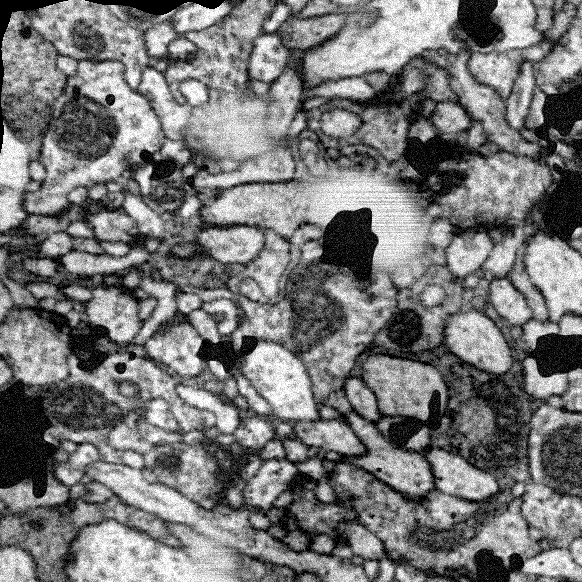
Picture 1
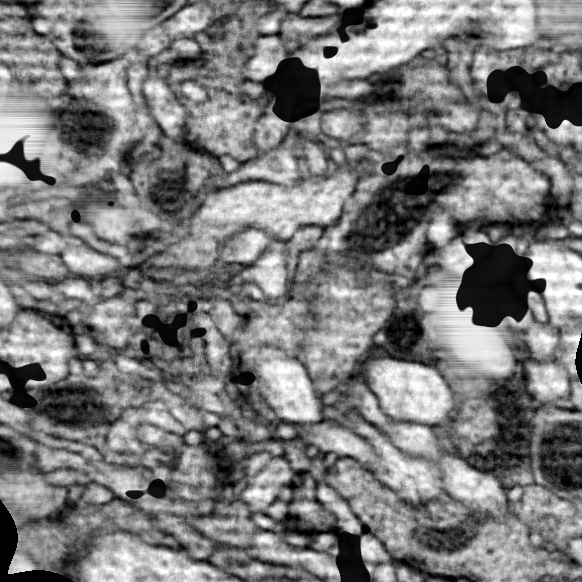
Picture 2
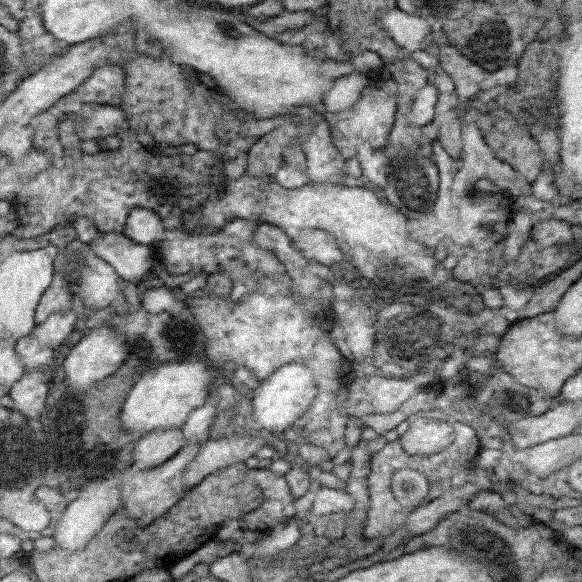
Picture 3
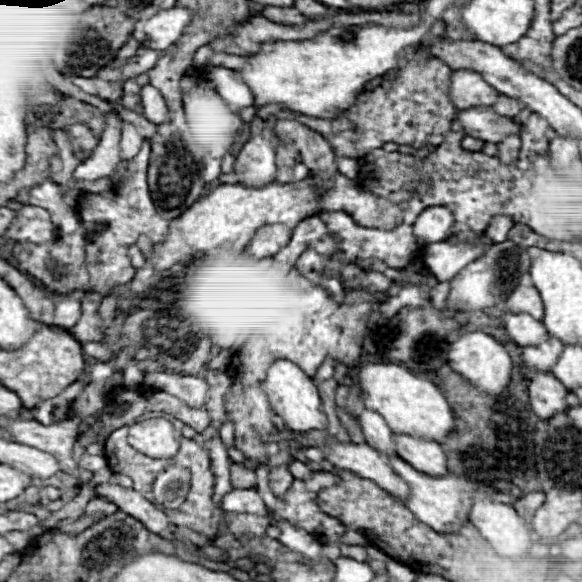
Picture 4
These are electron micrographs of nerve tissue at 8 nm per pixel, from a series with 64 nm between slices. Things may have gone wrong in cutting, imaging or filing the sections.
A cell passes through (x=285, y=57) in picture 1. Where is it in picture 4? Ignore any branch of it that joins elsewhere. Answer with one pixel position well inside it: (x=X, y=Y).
(x=228, y=61)

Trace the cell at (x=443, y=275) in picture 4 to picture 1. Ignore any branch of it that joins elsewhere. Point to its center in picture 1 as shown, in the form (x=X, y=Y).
(x=468, y=252)

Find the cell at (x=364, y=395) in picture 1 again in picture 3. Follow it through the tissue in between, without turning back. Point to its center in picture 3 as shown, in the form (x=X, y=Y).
(x=196, y=429)

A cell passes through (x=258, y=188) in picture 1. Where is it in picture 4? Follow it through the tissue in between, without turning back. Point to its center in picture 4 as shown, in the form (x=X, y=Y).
(x=202, y=246)

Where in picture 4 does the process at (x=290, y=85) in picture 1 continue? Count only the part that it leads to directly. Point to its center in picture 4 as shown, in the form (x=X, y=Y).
(x=255, y=167)

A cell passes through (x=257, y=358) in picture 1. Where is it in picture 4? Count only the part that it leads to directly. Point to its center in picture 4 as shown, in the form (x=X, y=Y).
(x=297, y=398)

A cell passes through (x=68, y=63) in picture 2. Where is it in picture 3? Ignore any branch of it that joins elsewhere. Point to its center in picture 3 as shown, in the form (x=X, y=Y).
(x=507, y=74)

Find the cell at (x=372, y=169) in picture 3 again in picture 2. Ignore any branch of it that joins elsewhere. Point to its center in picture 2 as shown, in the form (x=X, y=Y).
(x=199, y=163)

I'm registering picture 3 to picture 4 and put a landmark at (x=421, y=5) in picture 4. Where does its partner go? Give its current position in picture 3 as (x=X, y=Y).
(x=156, y=0)

